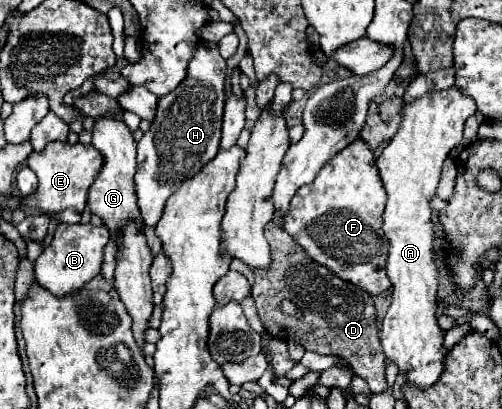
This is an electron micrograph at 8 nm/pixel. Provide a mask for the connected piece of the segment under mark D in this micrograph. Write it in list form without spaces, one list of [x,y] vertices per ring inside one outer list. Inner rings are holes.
[[[270,221],[268,229],[266,229],[266,239],[268,239],[270,249],[272,249],[272,269],[268,273],[254,273],[256,281],[252,287],[252,297],[256,301],[258,315],[260,315],[264,329],[272,337],[278,337],[282,341],[292,339],[292,341],[302,343],[306,351],[316,351],[320,355],[334,355],[334,357],[342,357],[342,359],[350,361],[352,373],[362,377],[368,383],[372,393],[386,391],[386,379],[384,379],[384,359],[386,357],[382,353],[380,339],[378,339],[376,309],[374,309],[372,297],[368,293],[364,293],[362,289],[348,285],[346,281],[342,281],[340,277],[336,277],[332,271],[324,269],[322,265],[316,265],[316,261],[312,261],[280,225]],[[284,299],[290,299],[302,311],[302,317],[284,315],[280,309],[280,303]]]

